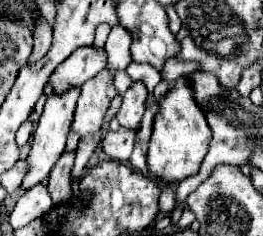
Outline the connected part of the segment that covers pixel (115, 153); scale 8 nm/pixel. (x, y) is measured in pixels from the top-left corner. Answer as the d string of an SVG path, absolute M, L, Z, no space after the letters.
M121 127L119 131L107 131L103 139L103 151L111 159L119 163L127 163L133 151L133 143L135 143L135 131L127 131Z

